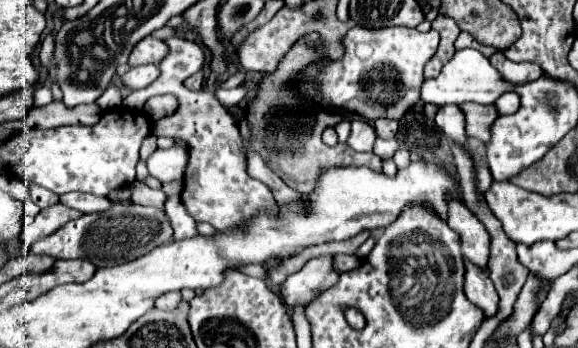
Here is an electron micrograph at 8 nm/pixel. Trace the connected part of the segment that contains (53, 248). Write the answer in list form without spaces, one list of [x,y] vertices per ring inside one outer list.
[[[113,204],[105,212],[85,214],[77,220],[67,222],[55,234],[33,244],[35,254],[49,254],[53,258],[83,258],[93,262],[97,268],[123,264],[135,260],[153,248],[165,244],[173,236],[169,218],[161,208],[139,206],[139,204]]]

